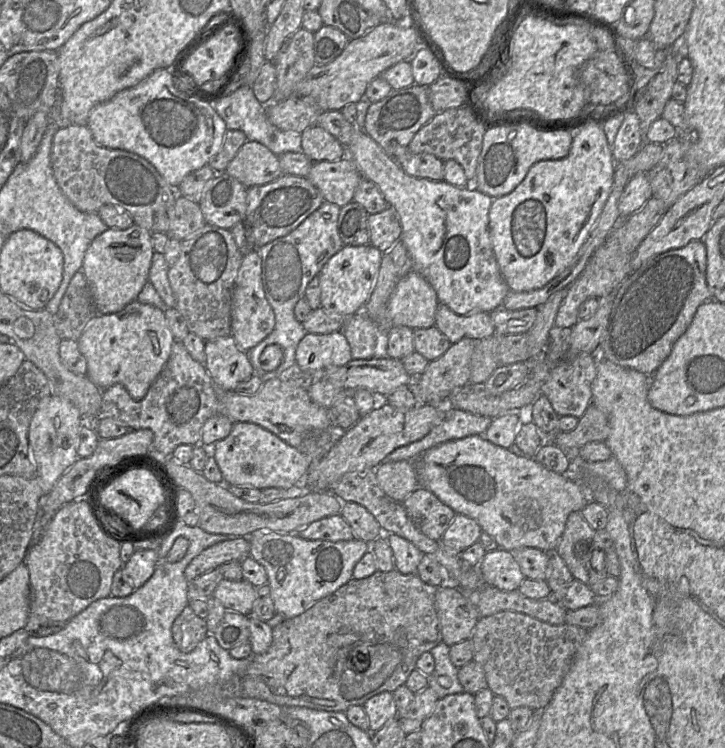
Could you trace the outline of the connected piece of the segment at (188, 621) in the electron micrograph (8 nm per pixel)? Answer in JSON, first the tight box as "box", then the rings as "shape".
{"box":[172,605,208,653],"shape":[[[187,605],[172,625],[172,637],[176,647],[189,653],[208,635],[206,619],[198,617]]]}

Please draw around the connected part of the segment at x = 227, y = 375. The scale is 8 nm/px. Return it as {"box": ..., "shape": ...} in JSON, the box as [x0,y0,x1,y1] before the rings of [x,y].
{"box":[205,335,255,391],"shape":[[[232,335],[206,341],[205,368],[214,383],[225,391],[235,391],[237,385],[255,374],[246,351],[242,351]]]}

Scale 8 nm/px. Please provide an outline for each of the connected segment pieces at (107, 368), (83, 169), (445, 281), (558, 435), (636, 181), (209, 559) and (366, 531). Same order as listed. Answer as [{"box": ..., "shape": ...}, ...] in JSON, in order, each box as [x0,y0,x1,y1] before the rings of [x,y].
[{"box":[78,299,175,401],"shape":[[[136,299],[120,312],[95,317],[79,338],[78,348],[87,362],[86,375],[94,384],[101,389],[121,384],[134,400],[139,401],[145,397],[167,363],[174,342],[175,338],[166,320],[165,312],[155,306],[140,303]]]},{"box":[50,124,178,234],"shape":[[[71,124],[55,132],[50,161],[60,190],[78,210],[97,213],[101,207],[113,205],[128,212],[134,224],[151,234],[168,233],[178,193],[144,158],[100,146],[87,126]]]},{"box":[346,128,510,315],"shape":[[[355,128],[346,150],[362,176],[377,186],[389,207],[398,213],[402,226],[400,241],[412,258],[413,270],[433,287],[439,302],[458,315],[491,313],[501,308],[510,289],[499,270],[490,238],[489,211],[493,198],[475,189],[474,185],[456,187],[444,180],[433,181],[408,175],[363,129]]]},{"box":[549,403,609,453],"shape":[[[591,403],[573,431],[557,431],[549,440],[565,452],[575,453],[589,442],[604,442],[609,433],[607,416]]]},{"box":[618,172,652,219],"shape":[[[641,172],[632,177],[624,188],[618,203],[621,219],[626,219],[639,211],[652,197],[652,189],[647,172]]]},{"box":[185,537,249,582],"shape":[[[238,537],[216,543],[192,559],[185,569],[185,577],[188,582],[192,581],[228,562],[243,560],[246,556],[249,556],[249,552],[248,537]]]},{"box":[340,502,384,545],"shape":[[[343,502],[340,515],[351,527],[354,539],[371,545],[378,537],[384,535],[374,516],[357,503]]]}]

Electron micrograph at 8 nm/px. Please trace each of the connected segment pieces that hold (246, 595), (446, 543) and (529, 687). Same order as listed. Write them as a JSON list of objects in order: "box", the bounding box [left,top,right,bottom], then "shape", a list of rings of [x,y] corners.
[{"box":[213,579,256,616],"shape":[[[222,579],[213,592],[226,611],[235,611],[249,616],[256,598],[256,587],[246,580],[231,581]]]},{"box":[441,514,482,555],"shape":[[[456,514],[442,536],[441,544],[450,554],[460,555],[466,548],[480,540],[482,528],[472,518]]]},{"box":[471,611,588,712],"shape":[[[501,611],[480,618],[477,622],[471,637],[474,648],[473,660],[484,669],[488,688],[494,695],[505,698],[511,709],[525,706],[535,712],[542,711],[550,703],[554,692],[561,685],[588,631],[565,623],[551,625],[519,612]]]}]

